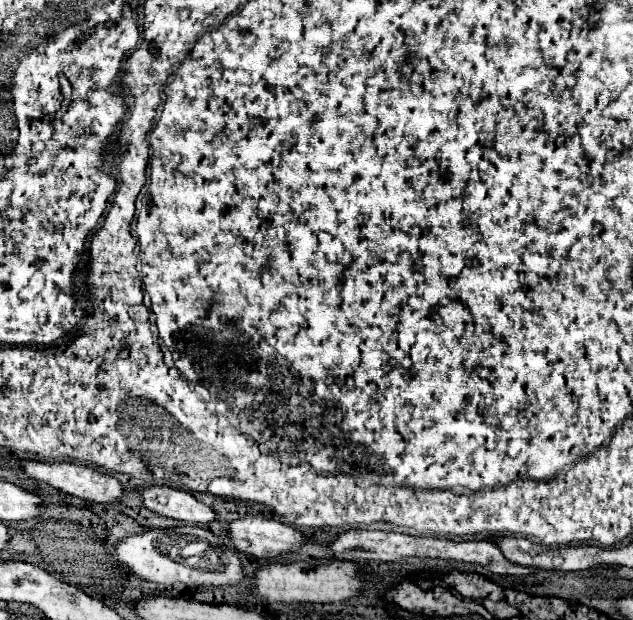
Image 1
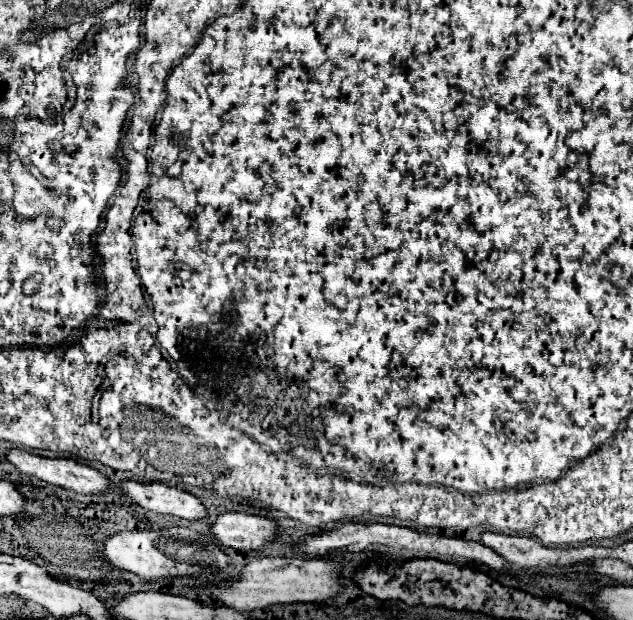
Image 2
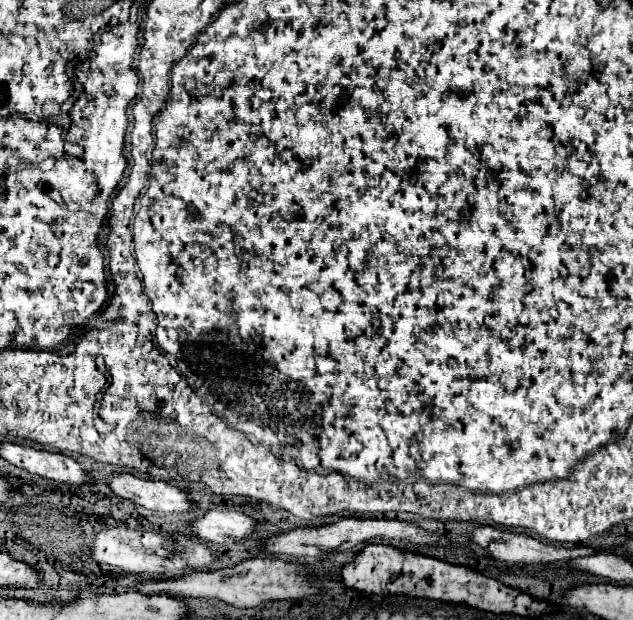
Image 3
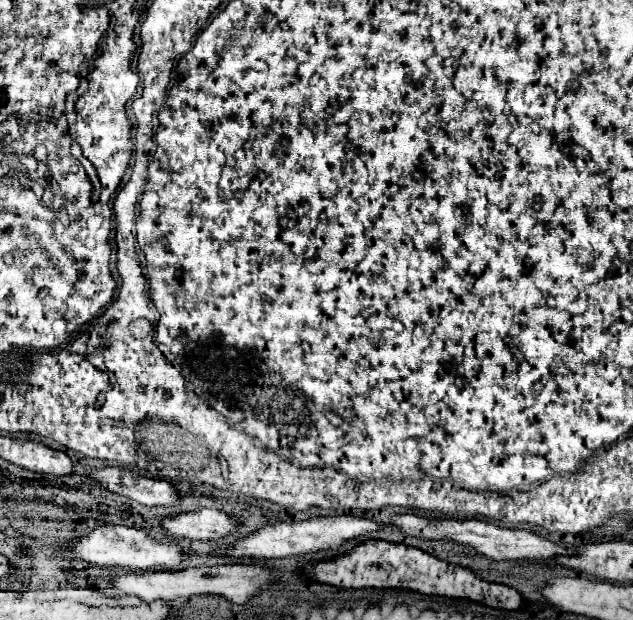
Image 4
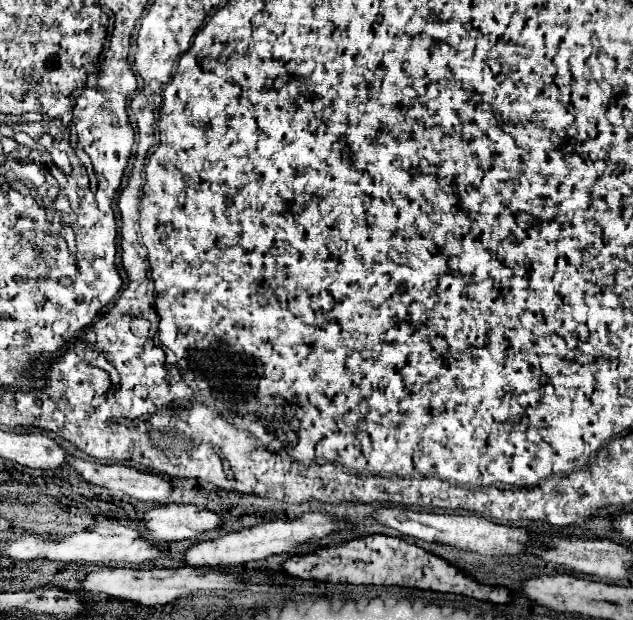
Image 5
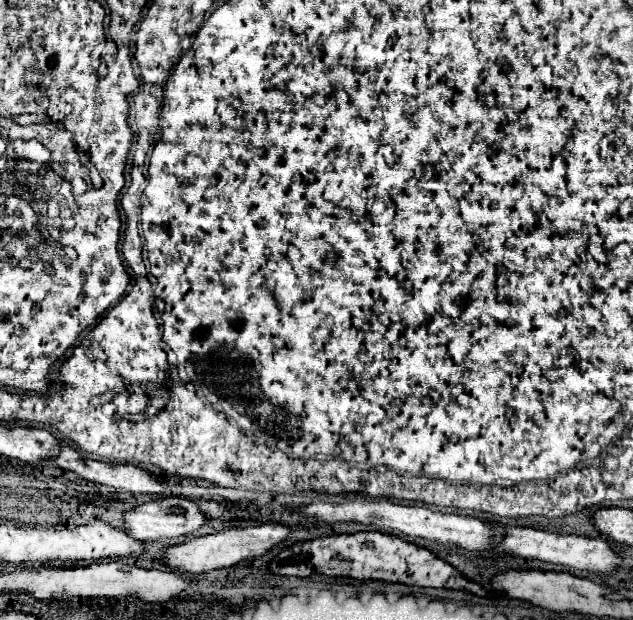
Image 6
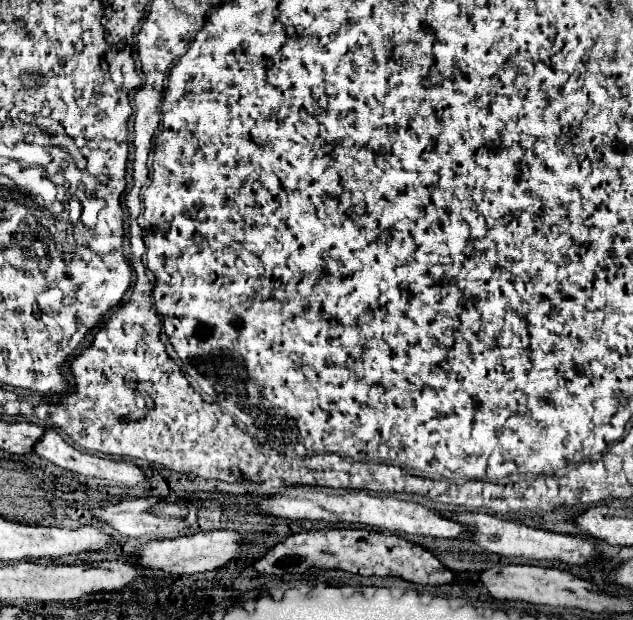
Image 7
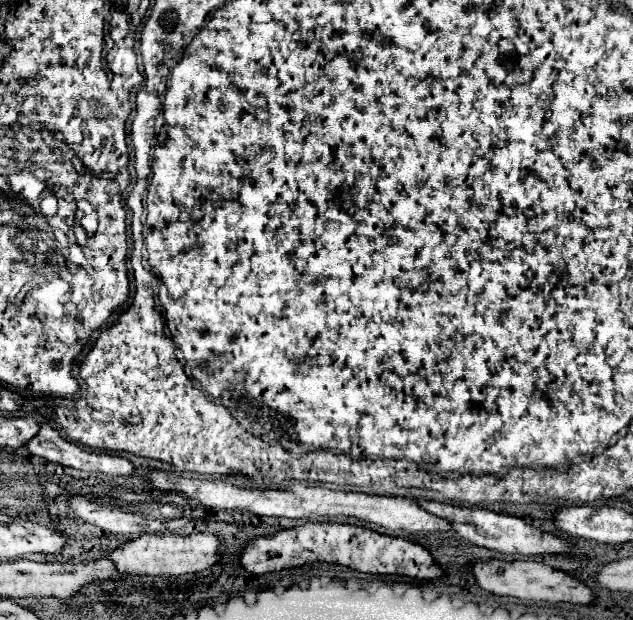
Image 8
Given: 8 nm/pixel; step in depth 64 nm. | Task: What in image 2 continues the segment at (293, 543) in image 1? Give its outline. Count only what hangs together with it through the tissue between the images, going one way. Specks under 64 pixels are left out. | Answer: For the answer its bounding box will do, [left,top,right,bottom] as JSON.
[210,512,276,550]

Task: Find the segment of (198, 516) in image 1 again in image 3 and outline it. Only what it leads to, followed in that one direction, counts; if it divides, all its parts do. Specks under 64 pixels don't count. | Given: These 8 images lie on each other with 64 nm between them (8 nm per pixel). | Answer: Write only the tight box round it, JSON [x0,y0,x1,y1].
[110,472,190,512]

